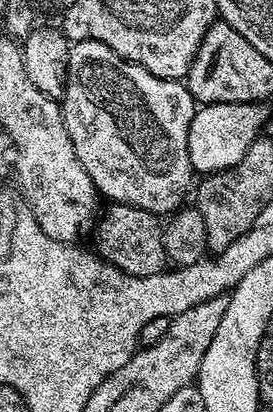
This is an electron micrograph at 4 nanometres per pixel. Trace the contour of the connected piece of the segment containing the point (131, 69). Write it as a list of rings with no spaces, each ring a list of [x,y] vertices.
[[[76,41],[70,48],[61,108],[65,131],[69,131],[69,139],[73,139],[73,151],[77,151],[81,167],[85,167],[89,179],[93,179],[95,188],[108,202],[141,207],[156,215],[176,212],[184,204],[187,188],[188,193],[192,188],[193,170],[186,140],[197,110],[195,97],[183,81],[161,79],[145,71],[145,67],[117,55],[105,47],[105,43]]]

